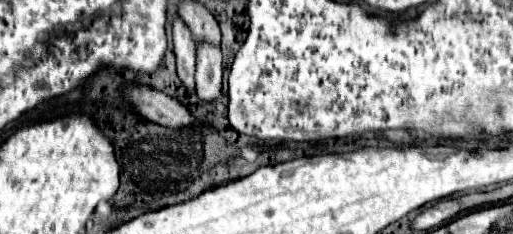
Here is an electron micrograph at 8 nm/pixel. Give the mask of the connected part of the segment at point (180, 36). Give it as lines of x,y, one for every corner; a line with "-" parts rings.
175,18
173,22
173,46
175,46
179,80
191,94
195,94
195,50
197,48
181,18

